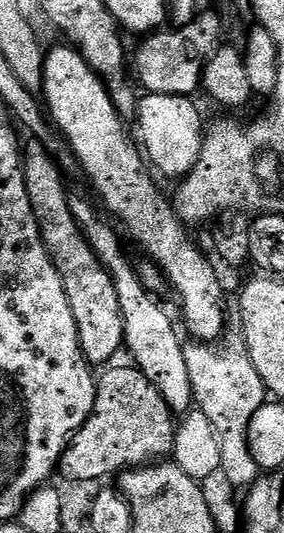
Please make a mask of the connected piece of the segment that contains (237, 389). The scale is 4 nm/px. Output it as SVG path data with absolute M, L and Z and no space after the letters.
M229 326L223 336L223 351L208 343L190 343L184 347L185 363L192 379L195 406L208 417L221 445L220 473L231 487L253 486L260 475L247 443L247 427L268 399L268 390L248 355L246 337L241 326Z

